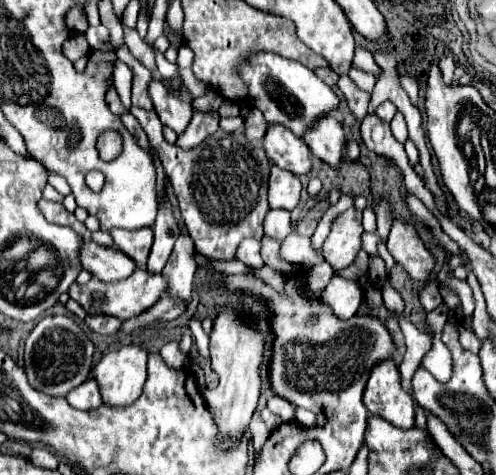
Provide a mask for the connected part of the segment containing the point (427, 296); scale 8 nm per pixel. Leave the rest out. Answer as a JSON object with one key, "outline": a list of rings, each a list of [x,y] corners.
{"outline":[[[428,280],[428,282],[424,284],[424,288],[420,290],[420,302],[422,302],[422,306],[424,306],[426,312],[434,310],[434,308],[442,302],[440,290],[438,290],[438,286],[436,286],[434,280]]]}

